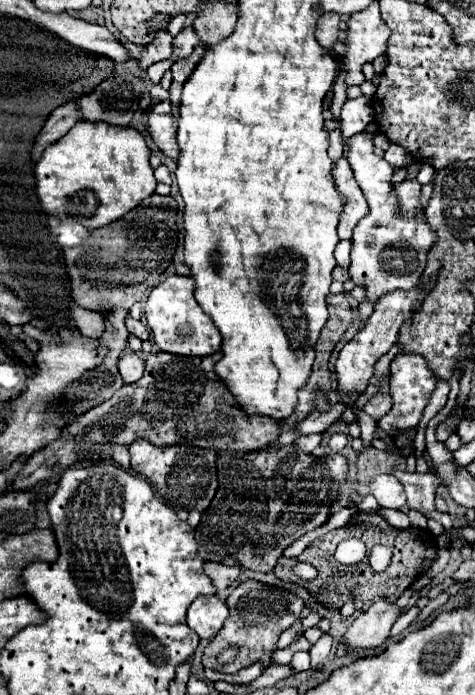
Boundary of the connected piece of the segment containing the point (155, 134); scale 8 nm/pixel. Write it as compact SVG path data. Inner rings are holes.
M162 100L148 108L148 134L154 140L156 148L166 154L168 158L176 160L178 148L176 148L176 132L172 130L172 104L170 100Z

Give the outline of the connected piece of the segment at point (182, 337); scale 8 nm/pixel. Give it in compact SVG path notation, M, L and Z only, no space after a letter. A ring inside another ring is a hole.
M168 276L154 286L146 300L144 314L152 338L162 352L178 356L210 356L220 350L222 336L214 328L212 318L194 300L194 282L188 276Z

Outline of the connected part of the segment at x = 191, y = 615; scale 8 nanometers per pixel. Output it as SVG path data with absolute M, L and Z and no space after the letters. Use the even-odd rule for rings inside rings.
M200 596L188 608L188 626L202 638L210 640L224 626L228 606L218 596Z

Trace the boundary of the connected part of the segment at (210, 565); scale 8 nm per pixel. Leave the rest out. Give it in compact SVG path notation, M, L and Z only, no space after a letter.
M206 562L204 566L206 566L204 572L212 578L212 584L218 590L228 588L232 582L238 580L238 574L242 572L238 566L224 566L224 564L216 564L216 562Z

